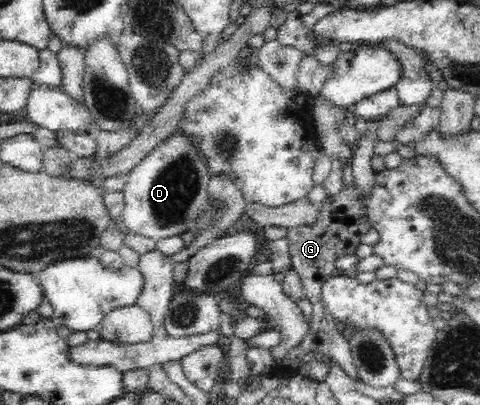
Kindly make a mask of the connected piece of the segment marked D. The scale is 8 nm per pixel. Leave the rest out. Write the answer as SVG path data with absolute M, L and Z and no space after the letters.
M170 135L127 174L124 210L120 216L125 228L132 234L156 241L195 228L197 216L209 203L209 181L204 159L194 151L192 139Z

